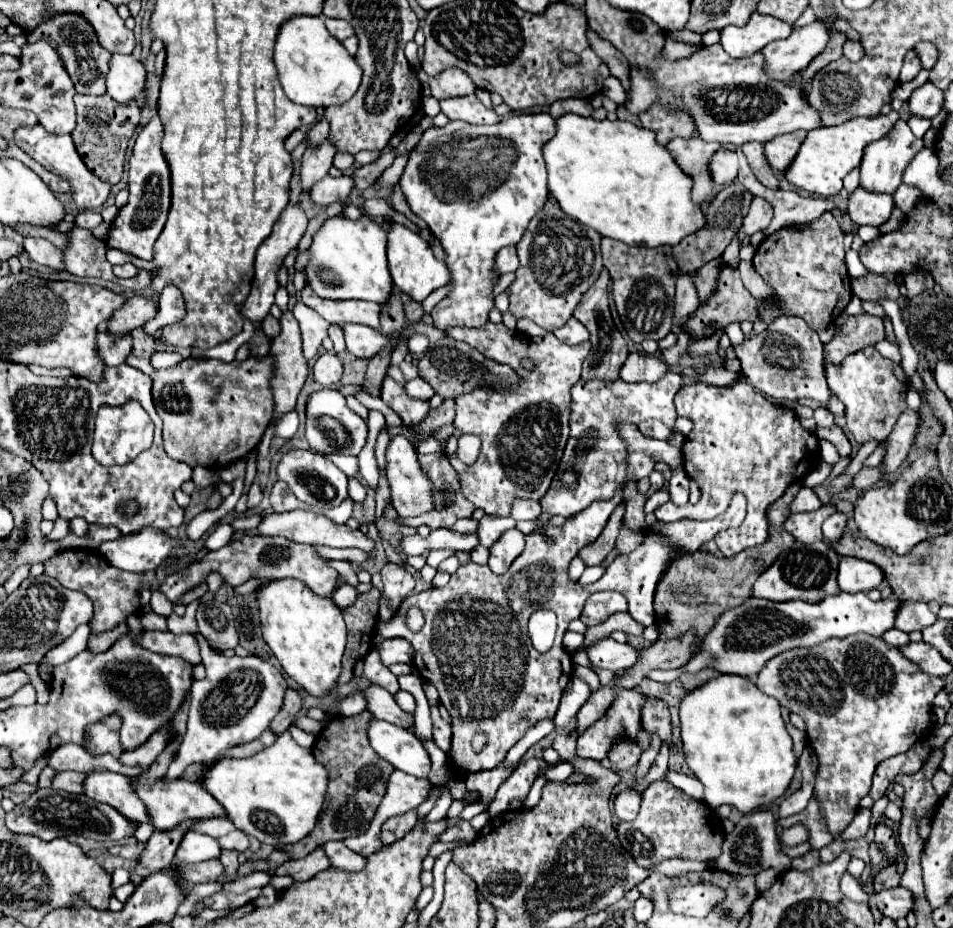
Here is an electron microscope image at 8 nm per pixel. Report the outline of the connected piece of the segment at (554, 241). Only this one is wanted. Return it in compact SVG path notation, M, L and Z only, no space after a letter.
M549 197L545 207L541 209L541 213L537 213L537 217L533 217L533 221L529 221L529 227L523 233L523 239L517 243L517 253L519 253L521 265L515 271L517 277L511 285L511 305L509 305L511 313L517 319L527 317L527 319L535 321L545 331L555 331L555 329L563 327L569 321L569 317L571 317L573 309L577 307L577 303L581 301L581 297L589 291L589 287L601 275L603 263L601 263L599 243L601 243L601 235L595 229L565 215L559 209L557 201L553 197Z

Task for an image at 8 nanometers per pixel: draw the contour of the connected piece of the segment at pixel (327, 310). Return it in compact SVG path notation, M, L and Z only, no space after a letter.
M309 285L301 291L301 301L315 309L325 321L329 323L361 323L367 327L377 329L379 327L379 311L381 305L377 303L365 303L365 301L329 301L317 297Z

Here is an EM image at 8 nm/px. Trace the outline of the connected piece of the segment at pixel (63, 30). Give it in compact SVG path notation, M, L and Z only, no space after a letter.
M73 13L55 15L47 23L39 25L27 35L27 43L39 41L39 39L45 39L49 45L53 45L53 49L57 49L61 63L65 65L77 93L81 95L105 95L107 93L105 73L109 71L111 53L105 53L105 49L97 43L97 35L93 27L83 17L73 15Z

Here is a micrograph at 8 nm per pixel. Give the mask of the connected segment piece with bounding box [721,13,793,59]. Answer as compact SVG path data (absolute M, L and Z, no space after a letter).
M753 13L747 25L727 25L725 29L721 29L721 45L735 59L751 57L767 43L789 37L791 31L793 27L781 19Z

